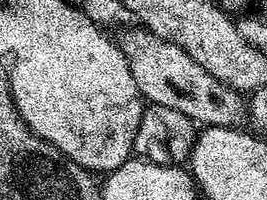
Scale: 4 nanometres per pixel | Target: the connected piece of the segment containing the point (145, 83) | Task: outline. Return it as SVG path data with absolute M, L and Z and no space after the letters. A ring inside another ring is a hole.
M145 27L123 28L120 34L122 38L117 38L117 45L132 71L132 79L136 79L138 92L149 104L172 107L172 111L188 115L191 121L202 127L232 127L239 122L238 116L244 113L243 94L208 75L208 71L204 71L204 67L200 67L200 63L196 63L188 51Z

